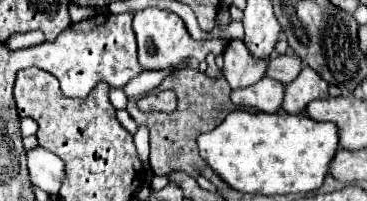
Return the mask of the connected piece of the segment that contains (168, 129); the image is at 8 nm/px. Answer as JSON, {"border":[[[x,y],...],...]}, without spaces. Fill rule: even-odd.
{"border":[[[185,67],[167,75],[163,83],[159,85],[159,89],[175,91],[177,109],[173,113],[141,113],[137,109],[137,99],[129,99],[129,105],[127,105],[127,113],[139,125],[145,125],[149,129],[149,139],[151,139],[149,165],[155,175],[169,175],[171,171],[185,171],[191,177],[199,177],[201,171],[207,167],[207,163],[199,157],[195,141],[201,133],[215,129],[215,125],[219,125],[233,109],[237,109],[233,101],[229,99],[231,87],[227,85],[225,77],[213,79],[195,67]],[[207,123],[209,123],[209,129],[207,129]]]}

